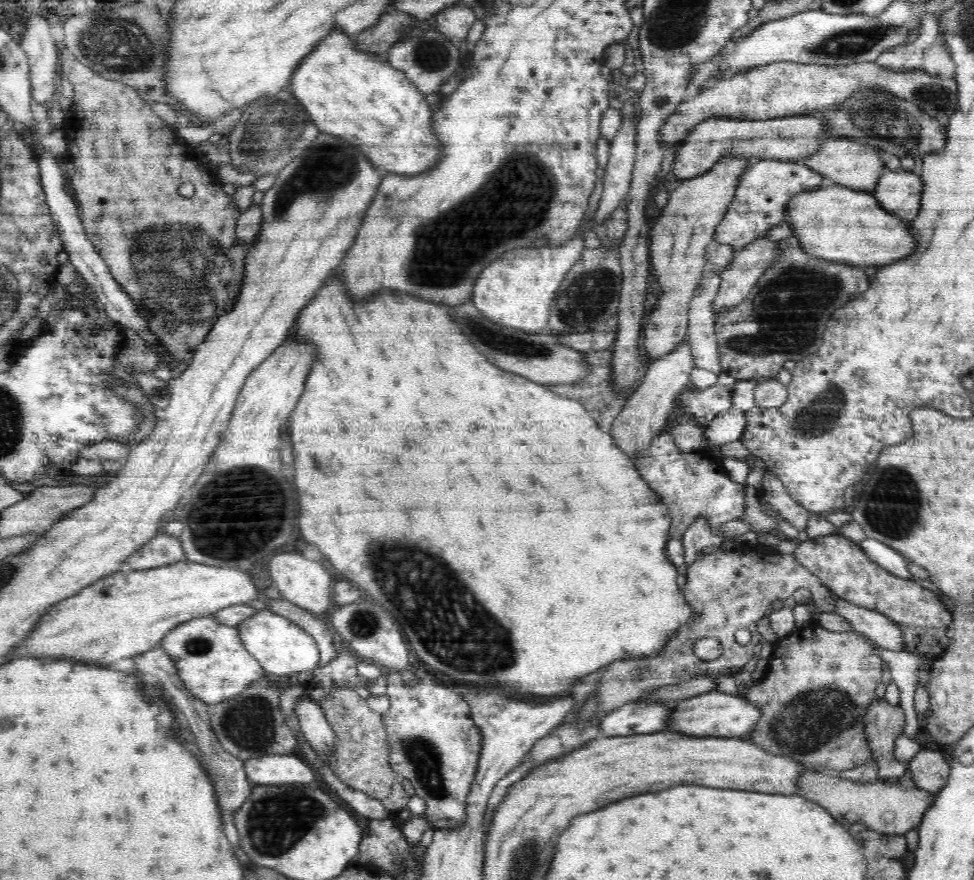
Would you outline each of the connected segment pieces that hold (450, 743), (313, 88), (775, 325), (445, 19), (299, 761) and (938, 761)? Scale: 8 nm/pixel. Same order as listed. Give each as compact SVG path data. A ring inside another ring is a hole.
M396 670L390 671L392 674L386 676L390 707L381 715L390 766L394 769L394 774L401 779L408 778L414 787L415 795L424 800L426 810L423 816L432 829L462 825L466 817L467 796L478 768L479 749L482 748L482 735L473 721L469 704L461 697L460 690L442 686L442 680L436 684L432 678L424 678L418 680L418 684L410 690L404 686Z
M339 30L334 31L310 51L293 72L289 80L290 92L320 132L332 134L357 147L374 168L402 175L420 174L432 168L439 161L443 148L435 137L437 132L431 127L434 112L426 101L426 94L416 88L402 71L387 62L384 56L360 51L355 48L354 37L342 35Z
M795 237L778 240L775 242L775 246L777 246L778 258L772 261L771 264L763 270L763 273L755 282L754 288L752 288L750 292L747 293L746 298L742 300L742 304L738 304L736 308L727 309L726 312L720 312L718 316L716 316L714 332L716 333L718 355L720 355L722 372L725 372L728 376L732 376L732 378L735 378L736 380L756 379L763 376L770 379L776 379L778 372L783 368L782 365L786 360L798 362L803 358L814 354L822 344L826 323L830 320L832 313L835 310L838 310L838 308L842 308L846 302L856 297L859 293L866 292L866 289L870 288L871 271L857 266L846 266L844 263L827 262L826 260L814 259L814 257L804 255L801 248L799 248L797 240L795 240Z
M454 5L435 14L435 26L451 42L463 45L470 26L476 22L472 8Z
M264 753L244 761L245 773L254 784L296 784L314 780L313 767L299 753Z
M922 750L906 764L909 782L926 792L934 793L934 796L942 790L950 776L950 766L940 752Z

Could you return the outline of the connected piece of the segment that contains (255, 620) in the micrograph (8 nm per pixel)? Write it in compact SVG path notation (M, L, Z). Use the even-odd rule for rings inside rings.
M268 609L255 610L235 626L245 649L261 664L266 673L285 680L292 675L308 677L320 660L319 648L310 633L278 613Z

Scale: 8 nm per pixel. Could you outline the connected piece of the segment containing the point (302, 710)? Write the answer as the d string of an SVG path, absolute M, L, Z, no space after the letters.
M302 695L295 706L295 713L306 742L313 748L318 760L322 762L322 750L334 741L335 734L326 720L321 705Z

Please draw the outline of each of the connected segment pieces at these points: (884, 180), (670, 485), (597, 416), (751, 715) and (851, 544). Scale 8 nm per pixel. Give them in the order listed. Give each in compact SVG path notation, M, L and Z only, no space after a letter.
M884 170L875 185L874 198L892 216L914 220L918 216L919 202L922 200L922 179L919 175L905 170L895 172Z
M665 428L652 438L648 452L642 452L631 458L642 480L664 499L673 512L673 524L669 528L669 538L682 540L686 529L697 519L704 517L710 530L716 535L724 535L723 526L734 520L744 518L744 501L747 486L742 486L726 475L723 457L716 458L706 448L694 453L682 453L673 443L670 433Z
M605 349L592 350L592 354L584 356L584 364L587 366L587 375L584 375L579 381L575 383L563 383L560 386L549 386L555 393L560 396L570 397L580 402L585 406L585 409L590 413L590 416L597 422L597 425L607 433L612 430L613 422L618 416L620 408L624 406L626 398L638 388L638 383L632 385L627 393L620 391L616 387L614 381L614 365L612 365L612 352Z
M712 691L703 695L676 701L672 714L672 732L690 734L694 738L738 738L746 737L754 729L759 718L759 708L742 699L741 696Z
M842 534L818 536L800 542L792 555L806 570L815 574L821 585L834 596L839 596L856 606L878 611L894 622L902 634L903 648L908 653L922 655L924 664L920 668L918 684L928 689L932 666L949 647L947 628L953 620L952 612L946 609L940 595L922 588L914 580L894 576L870 560L858 543Z

